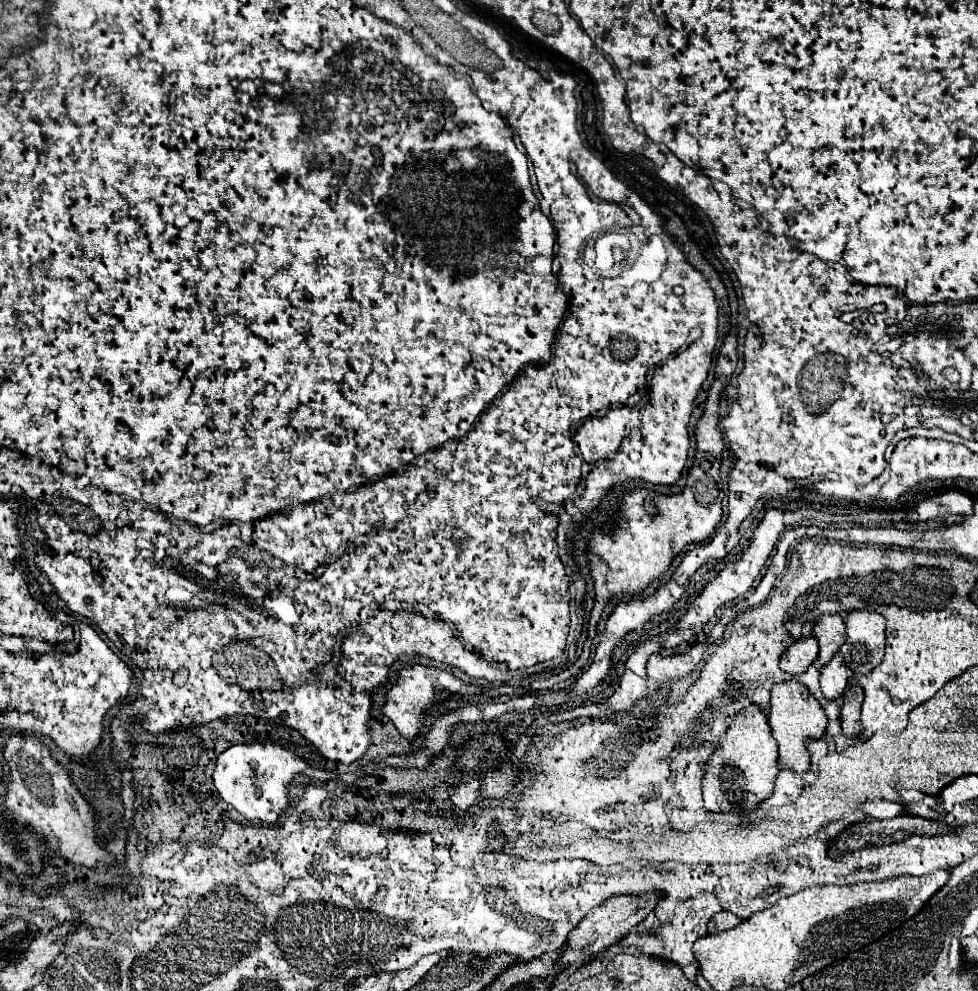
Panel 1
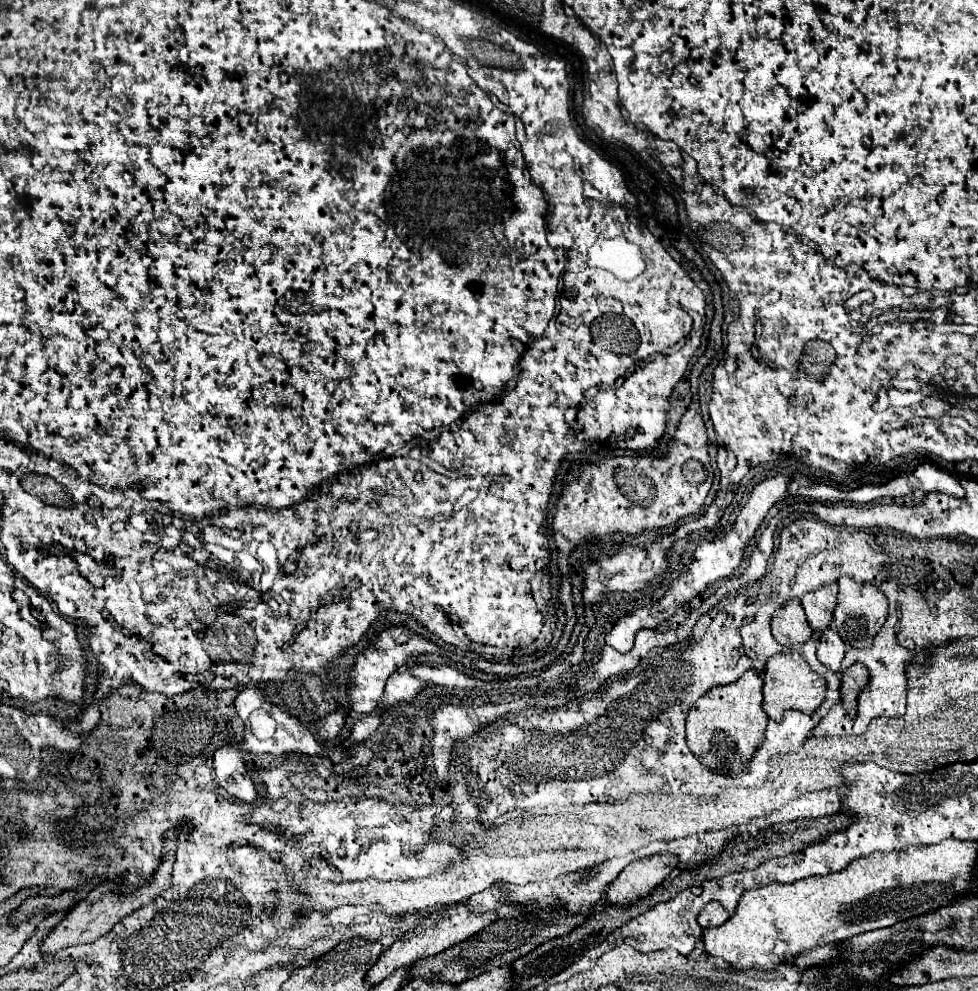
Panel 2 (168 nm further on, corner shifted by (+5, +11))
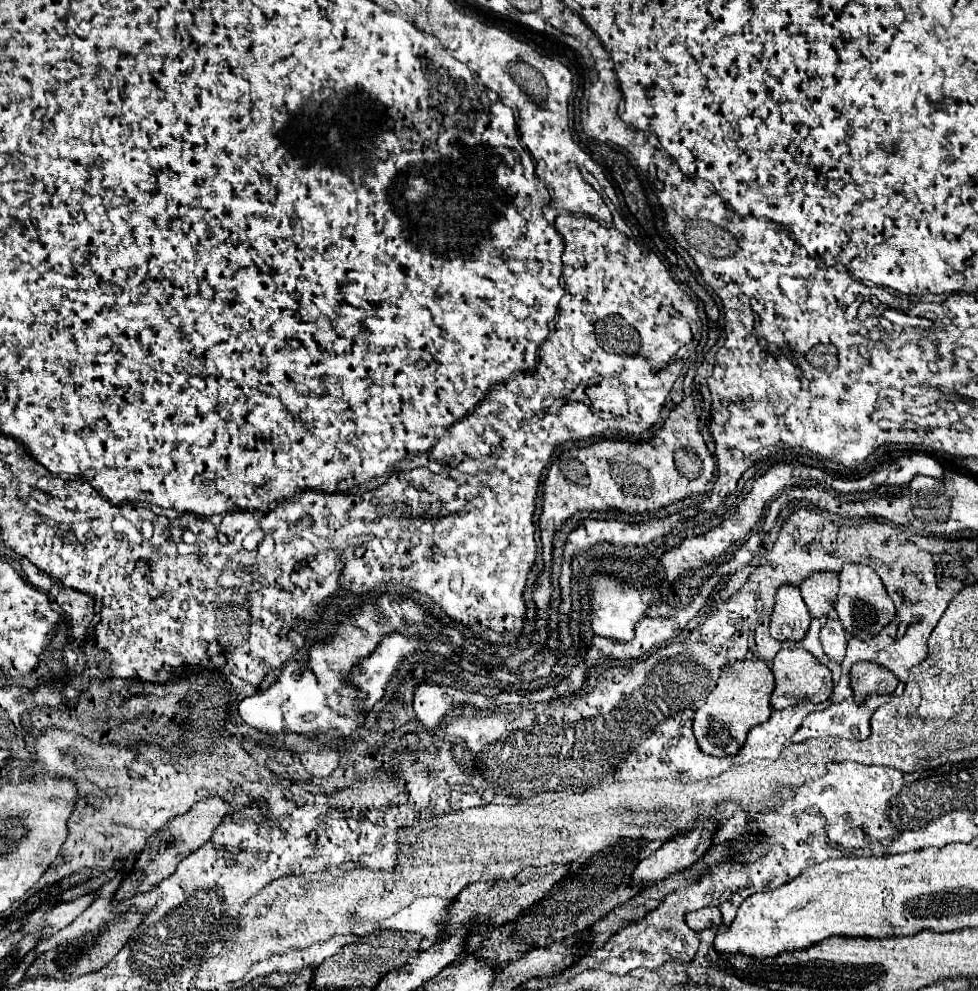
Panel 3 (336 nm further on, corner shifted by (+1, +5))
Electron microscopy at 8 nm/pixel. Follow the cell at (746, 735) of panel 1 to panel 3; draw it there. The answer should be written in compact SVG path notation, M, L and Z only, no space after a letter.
M747 660L747 662L727 662L723 666L719 682L715 690L707 696L707 702L695 712L693 718L693 732L697 740L707 740L705 748L707 754L713 756L733 756L743 746L747 732L763 724L771 716L771 692L775 688L775 678L767 662L763 660Z

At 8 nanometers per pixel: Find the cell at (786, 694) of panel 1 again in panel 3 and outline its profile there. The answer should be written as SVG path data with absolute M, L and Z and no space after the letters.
M781 648L779 654L773 658L771 668L775 674L775 690L771 696L771 704L775 710L783 710L787 706L793 706L805 700L819 704L819 702L825 702L833 692L831 670L803 648Z

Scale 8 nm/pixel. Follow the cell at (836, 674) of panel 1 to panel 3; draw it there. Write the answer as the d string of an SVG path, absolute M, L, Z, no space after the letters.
M827 618L825 620L825 624L821 626L821 644L823 644L825 654L831 660L843 662L847 638L845 638L845 630L843 630L839 620L835 620L835 618Z

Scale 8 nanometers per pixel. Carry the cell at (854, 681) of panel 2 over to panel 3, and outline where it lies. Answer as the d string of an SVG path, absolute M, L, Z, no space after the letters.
M855 662L851 666L851 688L857 700L865 700L871 694L893 694L899 678L891 670L873 662Z

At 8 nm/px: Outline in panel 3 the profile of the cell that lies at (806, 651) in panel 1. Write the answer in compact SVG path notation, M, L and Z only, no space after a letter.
M785 584L775 592L775 606L771 612L771 636L779 642L801 640L809 630L809 610L803 602L799 588Z

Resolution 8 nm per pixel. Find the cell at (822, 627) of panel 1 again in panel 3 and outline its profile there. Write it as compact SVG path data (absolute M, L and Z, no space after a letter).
M829 570L823 574L811 574L811 578L805 578L799 584L799 590L805 604L809 606L811 618L825 618L835 606L839 576Z

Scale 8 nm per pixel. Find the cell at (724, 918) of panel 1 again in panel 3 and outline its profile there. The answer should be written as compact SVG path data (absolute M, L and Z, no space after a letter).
M715 906L701 908L699 912L689 912L685 916L685 922L695 932L705 930L705 928L719 928L721 926L721 912Z

